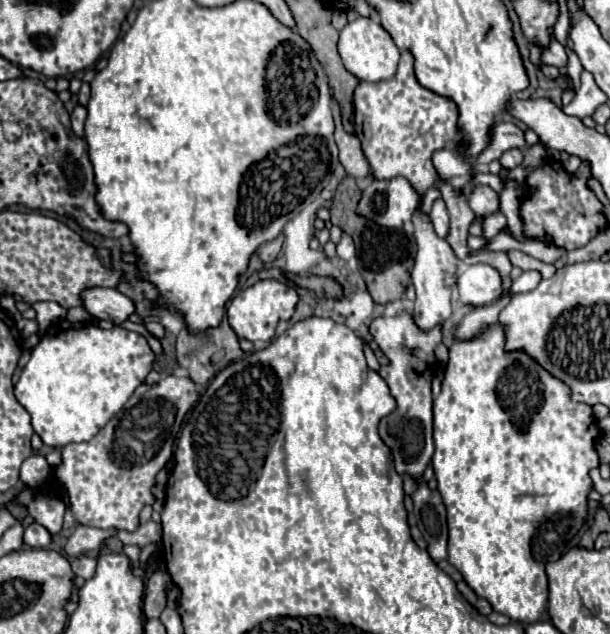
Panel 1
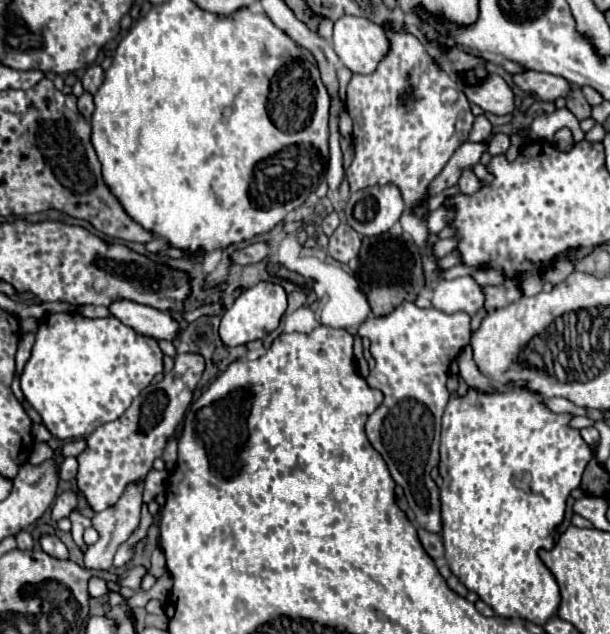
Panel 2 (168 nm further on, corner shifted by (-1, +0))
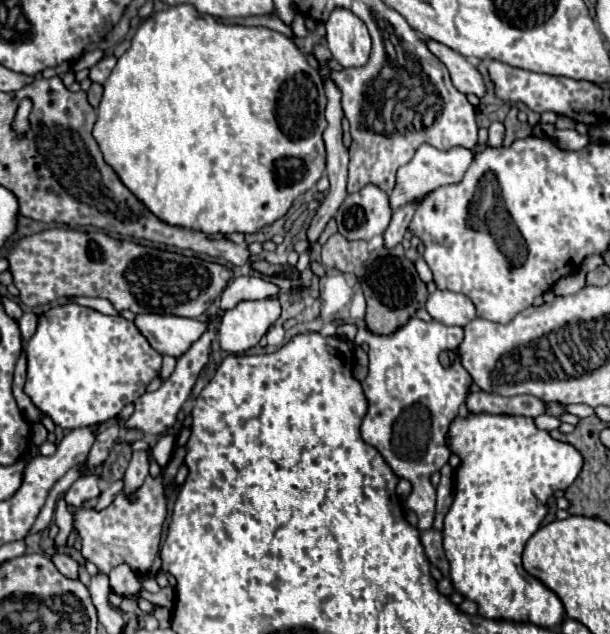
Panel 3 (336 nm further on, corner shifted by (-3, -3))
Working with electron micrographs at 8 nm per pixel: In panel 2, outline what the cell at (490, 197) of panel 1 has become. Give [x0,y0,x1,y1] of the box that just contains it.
[459,171,483,195]

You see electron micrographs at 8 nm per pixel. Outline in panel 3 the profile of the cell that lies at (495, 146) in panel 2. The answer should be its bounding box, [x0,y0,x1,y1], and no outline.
[489,122,505,146]

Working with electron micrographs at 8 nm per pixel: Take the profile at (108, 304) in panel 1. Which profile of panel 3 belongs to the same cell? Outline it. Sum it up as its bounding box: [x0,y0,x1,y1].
[135,314,205,358]

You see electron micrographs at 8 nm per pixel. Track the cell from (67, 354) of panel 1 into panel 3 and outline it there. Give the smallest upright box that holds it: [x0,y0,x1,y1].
[25,302,161,430]

